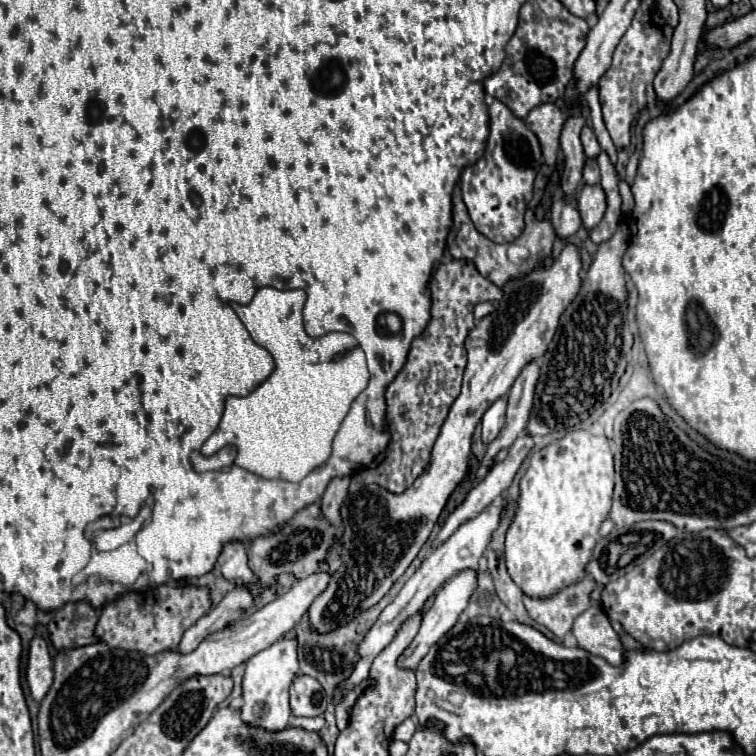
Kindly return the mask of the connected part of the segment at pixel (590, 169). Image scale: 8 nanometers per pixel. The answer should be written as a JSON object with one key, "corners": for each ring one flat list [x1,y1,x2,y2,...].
{"corners":[[587,160,583,168,583,182,585,184,597,184,599,182,599,166,595,160]]}

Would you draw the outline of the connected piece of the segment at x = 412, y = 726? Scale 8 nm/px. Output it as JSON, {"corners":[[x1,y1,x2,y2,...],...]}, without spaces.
{"corners":[[407,718,403,724,399,724,399,726,397,726,397,730,395,730,393,738,395,738,395,740,403,740,403,742,409,742,415,730,417,730,417,722,415,722,413,718]]}

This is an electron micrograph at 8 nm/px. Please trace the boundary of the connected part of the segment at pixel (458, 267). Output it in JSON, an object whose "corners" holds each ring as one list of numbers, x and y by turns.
{"corners":[[451,260,447,264,439,264,429,284,429,292,433,300,431,322,427,324,425,332,413,340,403,370,387,388,385,424,389,428,391,442,385,450,385,458,369,472,355,476,353,488,359,488,361,484,379,484,393,494,401,494,427,468,431,448,451,404,461,390,463,370,467,364,465,338,469,330,475,328,473,308,479,302,503,298,503,290,483,278,471,260]]}

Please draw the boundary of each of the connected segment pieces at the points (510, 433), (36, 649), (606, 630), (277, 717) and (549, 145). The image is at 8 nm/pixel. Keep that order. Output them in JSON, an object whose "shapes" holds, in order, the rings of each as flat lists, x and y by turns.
{"shapes":[[[531,362,523,368,523,372,517,376,515,384,511,386,511,392,507,396,505,426,503,426,501,434,497,436,497,440,493,440,487,446,487,452,477,470,477,480,485,478,487,472,493,468,497,452,503,448,509,448,515,442,515,438,527,430,527,420,529,420,529,412,533,406,537,378,539,378,539,366,537,366,537,362]],[[35,636,29,644,25,680,29,684,31,698,35,702,41,702,53,684,53,662,51,662,51,656,47,650,47,642,41,636]],[[593,604,575,620,573,634,583,650,605,658,613,666,623,664,625,646,621,644,619,634,611,628,609,618,599,604]],[[283,636,269,648,257,652,247,660,247,670,243,676,243,708,241,716,247,724,259,726,265,730,283,730,287,728,289,720,289,686,293,678,299,674,299,660,297,660,297,638]],[[539,104,529,112,525,124,539,138,545,164,555,164,559,152,559,132,565,124,565,114,555,104]]]}

